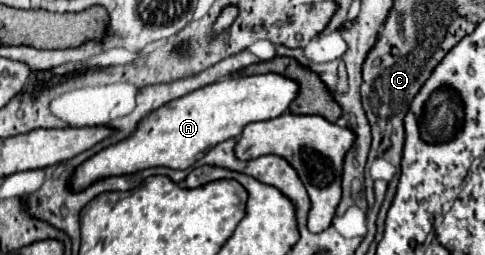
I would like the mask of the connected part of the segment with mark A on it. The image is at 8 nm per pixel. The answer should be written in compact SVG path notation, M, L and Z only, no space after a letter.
M254 74L242 78L224 78L220 82L198 88L182 98L176 98L156 112L148 114L136 128L136 132L82 162L72 176L72 188L84 190L88 184L118 174L132 174L144 168L168 166L174 170L190 168L200 156L204 156L216 144L236 138L246 124L258 120L270 120L284 114L290 102L296 98L296 82L288 76Z

